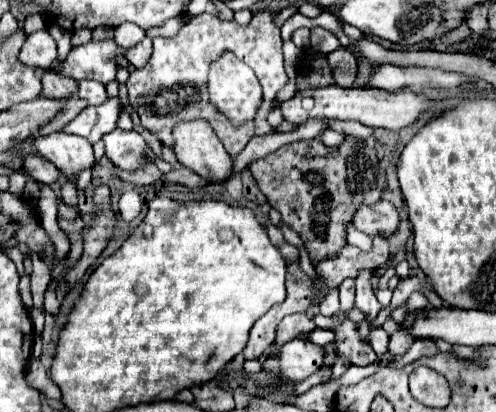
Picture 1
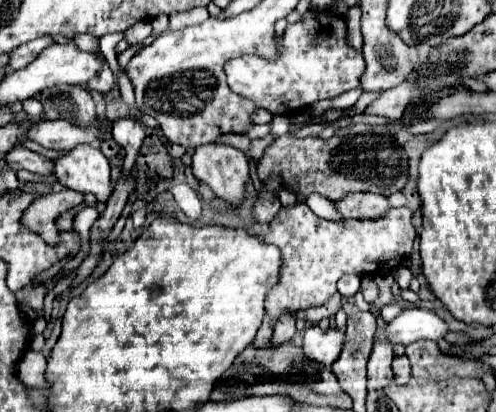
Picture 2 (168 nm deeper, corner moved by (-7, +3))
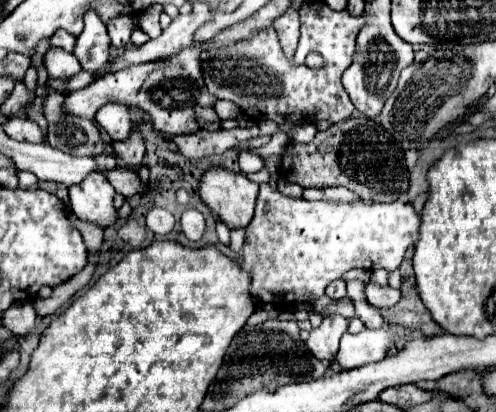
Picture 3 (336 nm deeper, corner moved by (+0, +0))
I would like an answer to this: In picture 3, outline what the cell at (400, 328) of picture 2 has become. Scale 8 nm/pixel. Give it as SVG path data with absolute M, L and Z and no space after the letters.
M388 326L380 330L364 330L360 334L344 334L340 340L340 350L332 364L338 364L340 370L352 370L370 362L378 362L388 354L390 344L396 342L396 332Z

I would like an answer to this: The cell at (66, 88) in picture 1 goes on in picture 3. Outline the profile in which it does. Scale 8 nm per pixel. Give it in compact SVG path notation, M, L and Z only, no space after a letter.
M50 92L48 98L44 98L44 116L48 120L48 144L56 150L62 150L72 156L100 156L104 154L104 140L100 138L100 130L94 120L88 118L78 118L78 116L68 116L62 112L62 102L64 94L60 92Z

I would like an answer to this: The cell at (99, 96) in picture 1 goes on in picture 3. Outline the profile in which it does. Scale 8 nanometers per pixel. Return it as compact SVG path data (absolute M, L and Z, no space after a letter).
M88 10L84 14L84 30L78 36L74 56L84 70L100 74L108 64L108 50L110 36L106 32L106 24L96 16L96 12Z

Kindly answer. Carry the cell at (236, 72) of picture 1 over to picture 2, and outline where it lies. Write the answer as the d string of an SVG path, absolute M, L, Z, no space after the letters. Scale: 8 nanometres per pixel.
M319 11L307 15L307 21L287 25L281 39L277 39L277 49L281 53L277 65L255 55L243 55L229 59L225 63L227 85L233 93L251 99L257 107L267 109L273 115L285 115L289 111L289 91L291 89L291 111L305 109L321 99L333 99L349 89L359 87L365 61L363 55L347 45L347 25L345 19L333 11Z

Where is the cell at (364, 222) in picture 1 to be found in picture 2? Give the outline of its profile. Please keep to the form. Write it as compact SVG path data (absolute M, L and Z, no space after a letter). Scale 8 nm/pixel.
M349 193L345 199L335 203L335 207L343 217L379 219L383 217L381 213L387 213L389 201L385 195L377 195L377 193Z

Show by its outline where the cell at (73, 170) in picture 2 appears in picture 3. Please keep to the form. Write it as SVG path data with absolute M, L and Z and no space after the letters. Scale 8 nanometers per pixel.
M92 172L82 184L70 188L70 208L78 220L108 228L118 220L114 196L116 190L108 184L104 174Z

